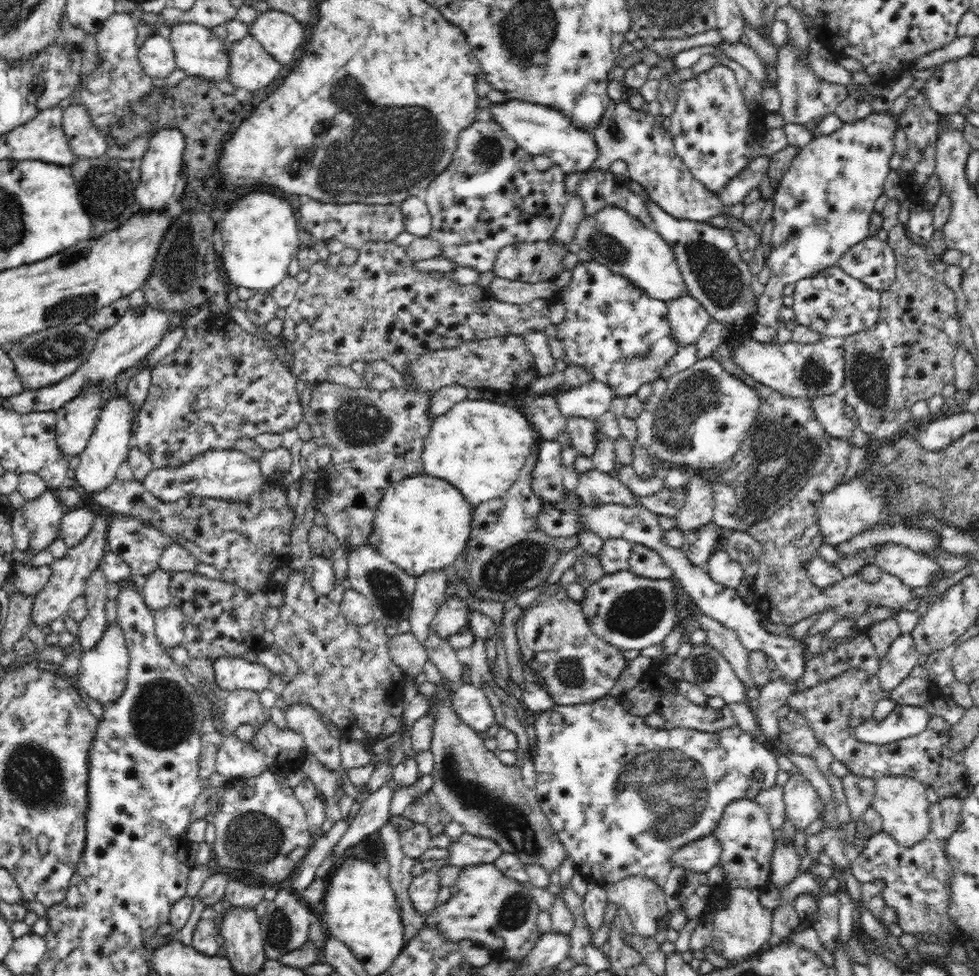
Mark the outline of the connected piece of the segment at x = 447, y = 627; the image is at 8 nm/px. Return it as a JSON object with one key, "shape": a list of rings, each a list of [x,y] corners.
{"shape":[[[457,594],[448,597],[432,619],[432,629],[444,639],[461,632],[468,625],[470,608],[471,602]]]}

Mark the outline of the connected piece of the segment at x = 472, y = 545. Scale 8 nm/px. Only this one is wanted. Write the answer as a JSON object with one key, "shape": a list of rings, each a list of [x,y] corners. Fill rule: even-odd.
{"shape":[[[540,439],[532,445],[530,456],[518,471],[514,486],[504,496],[487,500],[475,507],[469,536],[469,573],[478,595],[486,601],[506,602],[526,590],[544,584],[556,561],[564,555],[556,548],[556,539],[538,530],[537,516],[543,504],[532,491],[532,468],[538,460]]]}

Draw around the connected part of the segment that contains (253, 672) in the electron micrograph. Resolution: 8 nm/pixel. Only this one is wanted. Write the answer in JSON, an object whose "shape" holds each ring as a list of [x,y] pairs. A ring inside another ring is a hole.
{"shape":[[[220,656],[212,660],[215,685],[218,689],[232,692],[249,690],[262,692],[271,687],[271,671],[264,665],[251,664],[243,657]]]}

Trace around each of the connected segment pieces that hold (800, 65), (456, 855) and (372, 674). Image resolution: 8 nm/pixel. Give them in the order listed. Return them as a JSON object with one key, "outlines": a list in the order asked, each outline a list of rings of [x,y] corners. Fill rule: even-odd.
{"outlines":[[[[791,38],[777,47],[776,60],[771,65],[771,81],[780,95],[780,108],[773,112],[786,123],[798,125],[810,124],[810,121],[826,117],[834,113],[838,104],[847,97],[846,87],[830,83],[814,73],[806,61],[806,56],[793,43]]],[[[464,833],[458,842],[448,847],[450,865],[467,867],[490,864],[503,852],[496,841]]],[[[291,570],[283,587],[283,601],[279,606],[280,618],[273,633],[276,645],[282,653],[291,656],[300,671],[282,690],[286,704],[305,702],[313,706],[328,722],[337,727],[345,739],[358,740],[367,745],[381,739],[382,724],[392,708],[403,700],[406,685],[404,672],[391,660],[388,642],[391,637],[382,623],[372,620],[358,625],[344,617],[341,605],[327,596],[319,596],[308,584],[302,571]]]]}

